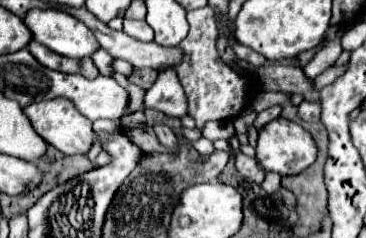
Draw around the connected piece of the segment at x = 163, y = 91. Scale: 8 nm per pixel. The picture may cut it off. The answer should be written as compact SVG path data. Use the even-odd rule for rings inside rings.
M172 68L159 71L155 84L143 98L145 108L157 108L169 116L187 116L187 98Z

